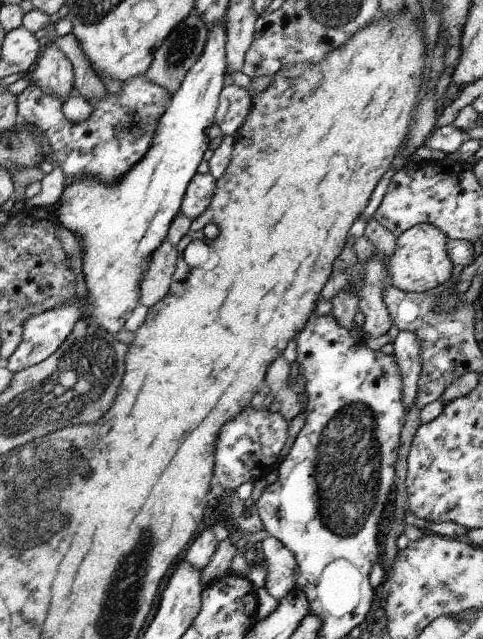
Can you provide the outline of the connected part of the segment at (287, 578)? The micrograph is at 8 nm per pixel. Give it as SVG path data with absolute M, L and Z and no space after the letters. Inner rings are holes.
M266 537L260 544L267 565L265 588L270 596L282 600L294 590L296 578L293 568L296 566L294 554L277 538Z

